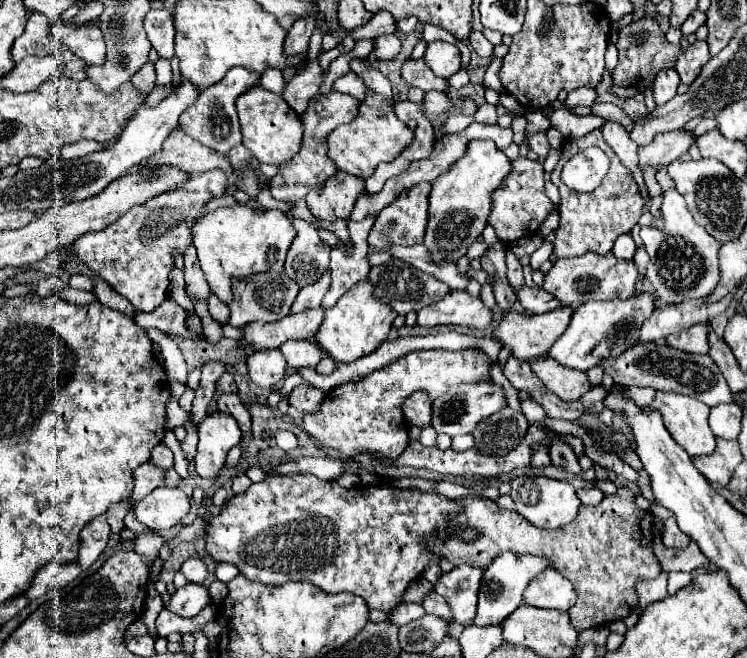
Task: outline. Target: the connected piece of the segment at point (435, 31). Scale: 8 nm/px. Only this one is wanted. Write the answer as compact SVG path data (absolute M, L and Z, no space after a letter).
M432 24L425 25L423 38L426 40L426 42L435 41L437 38L441 38L441 40L447 40L447 42L451 42L451 44L455 44L455 42L457 42L457 38L453 38L449 32L445 32L443 28L437 28L437 26Z

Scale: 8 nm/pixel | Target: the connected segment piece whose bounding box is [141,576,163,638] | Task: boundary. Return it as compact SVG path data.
M159 576L151 578L149 580L149 586L147 586L147 600L145 600L145 610L143 610L143 624L149 628L149 636L151 638L157 638L157 630L155 630L155 620L159 616L159 612L163 610L163 600L159 596L159 592L155 590L155 582L159 580Z

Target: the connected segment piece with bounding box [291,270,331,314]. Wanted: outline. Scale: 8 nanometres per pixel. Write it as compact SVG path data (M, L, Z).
M327 270L315 284L305 286L305 288L299 290L299 296L297 296L291 312L297 314L297 312L303 312L303 310L307 310L307 308L317 308L317 306L321 306L321 300L323 300L323 296L325 296L325 292L329 290L329 286L331 286L331 272Z

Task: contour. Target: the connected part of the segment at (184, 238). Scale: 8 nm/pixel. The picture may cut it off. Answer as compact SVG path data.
M223 170L191 176L179 188L133 206L105 229L83 234L79 242L74 242L73 251L99 278L109 282L115 292L125 296L135 310L151 312L151 308L161 306L167 298L167 274L173 268L171 250L185 250L191 244L191 224L201 216L203 204L211 196L223 196L225 188Z

